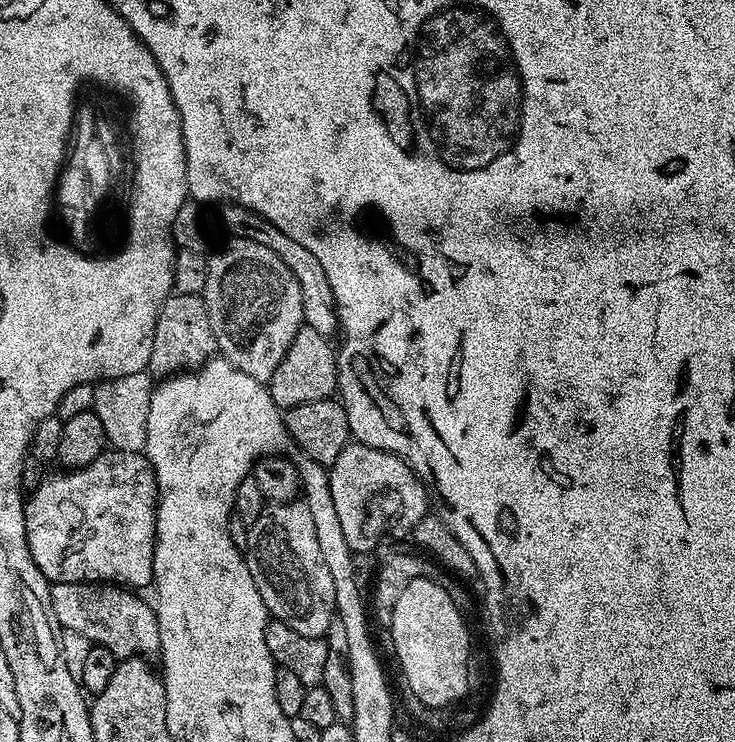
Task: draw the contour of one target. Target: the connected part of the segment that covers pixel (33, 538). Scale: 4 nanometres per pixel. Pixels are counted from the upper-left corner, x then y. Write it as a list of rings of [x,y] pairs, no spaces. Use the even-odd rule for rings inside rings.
[[[105,450],[105,452],[94,458],[85,468],[68,470],[63,473],[65,476],[45,475],[42,483],[30,492],[24,505],[26,514],[26,538],[30,546],[30,554],[42,570],[42,574],[52,584],[65,584],[74,582],[82,584],[85,582],[111,582],[117,586],[127,586],[132,590],[144,590],[153,583],[152,579],[152,545],[156,543],[156,475],[152,472],[152,465],[148,463],[147,456],[143,452],[118,452]]]

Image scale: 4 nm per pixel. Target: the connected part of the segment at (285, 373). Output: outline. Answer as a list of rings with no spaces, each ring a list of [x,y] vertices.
[[[307,326],[294,334],[294,342],[290,342],[290,350],[278,362],[278,370],[274,370],[271,380],[267,381],[268,393],[280,409],[287,410],[294,406],[302,406],[302,402],[318,402],[329,399],[337,391],[336,378],[337,349],[329,337],[318,334],[318,330]]]

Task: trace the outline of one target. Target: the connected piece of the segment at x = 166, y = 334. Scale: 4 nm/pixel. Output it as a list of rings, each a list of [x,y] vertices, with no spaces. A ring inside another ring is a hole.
[[[173,294],[160,308],[154,330],[154,346],[150,350],[147,371],[156,378],[167,378],[200,368],[217,355],[214,330],[210,326],[208,311],[200,296]]]

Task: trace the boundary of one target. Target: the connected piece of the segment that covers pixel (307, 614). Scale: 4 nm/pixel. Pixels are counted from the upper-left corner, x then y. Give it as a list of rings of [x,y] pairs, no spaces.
[[[300,498],[288,504],[268,504],[248,529],[249,546],[244,551],[250,578],[262,594],[262,602],[273,620],[286,622],[298,634],[324,638],[337,615],[334,578],[322,559],[322,546],[314,531],[310,506]]]

